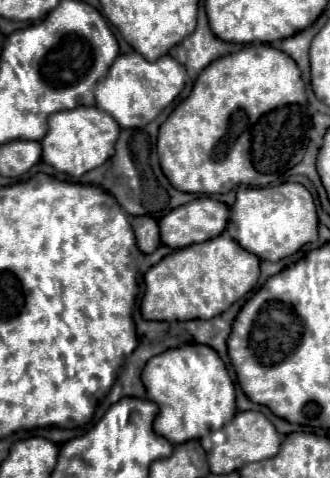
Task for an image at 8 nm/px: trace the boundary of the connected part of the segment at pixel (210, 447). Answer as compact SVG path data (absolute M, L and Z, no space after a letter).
M187 344L153 356L143 370L147 398L159 406L153 430L171 444L198 440L207 454L221 454L223 426L235 416L235 388L225 364L209 346Z

